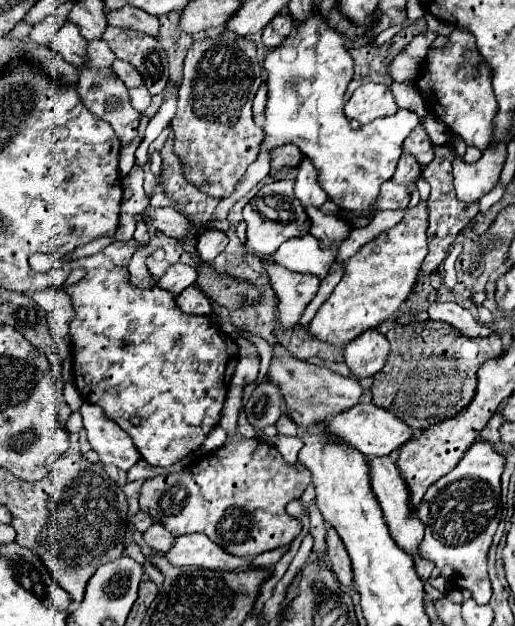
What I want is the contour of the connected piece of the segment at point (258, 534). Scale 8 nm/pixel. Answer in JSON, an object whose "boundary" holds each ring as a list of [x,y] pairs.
{"boundary":[[[260,355],[238,359],[234,377],[230,381],[228,397],[224,403],[222,419],[220,419],[220,427],[226,429],[228,441],[222,449],[218,449],[218,455],[200,461],[196,467],[186,467],[178,473],[146,479],[140,489],[140,509],[146,511],[156,523],[164,525],[164,529],[168,529],[174,537],[188,535],[188,533],[204,533],[212,541],[216,541],[222,549],[238,557],[256,557],[264,551],[290,545],[300,535],[302,523],[298,523],[294,517],[286,513],[286,505],[288,501],[298,499],[302,491],[306,489],[306,485],[310,483],[308,469],[302,465],[296,465],[296,467],[286,465],[280,451],[274,445],[258,441],[258,439],[236,437],[236,425],[238,425],[240,407],[242,407],[242,389],[244,385],[250,385],[252,381],[258,379],[258,369],[260,369]]]}

